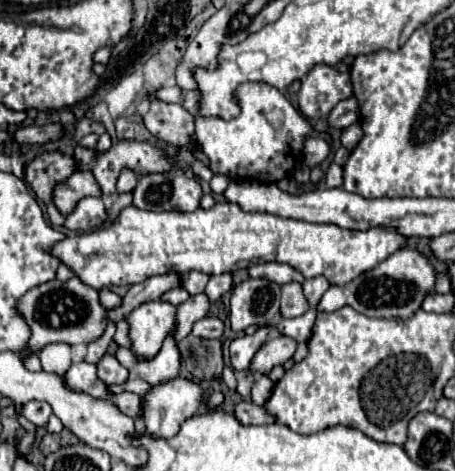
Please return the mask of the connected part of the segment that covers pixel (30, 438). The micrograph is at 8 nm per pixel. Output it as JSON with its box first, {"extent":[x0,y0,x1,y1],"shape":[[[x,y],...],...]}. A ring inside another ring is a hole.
{"extent":[16,405,37,455],"shape":[[[16,405],[16,415],[18,415],[20,425],[26,430],[24,437],[18,443],[17,449],[21,455],[27,455],[37,441],[36,426],[22,415],[22,405]]]}

